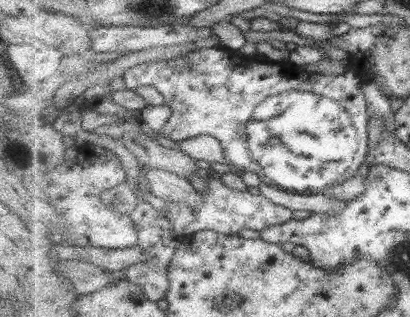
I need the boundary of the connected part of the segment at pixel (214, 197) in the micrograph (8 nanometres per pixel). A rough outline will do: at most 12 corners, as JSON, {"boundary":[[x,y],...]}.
{"boundary":[[208,180],[200,208],[169,202],[182,236],[237,235],[293,220],[293,209]]}

